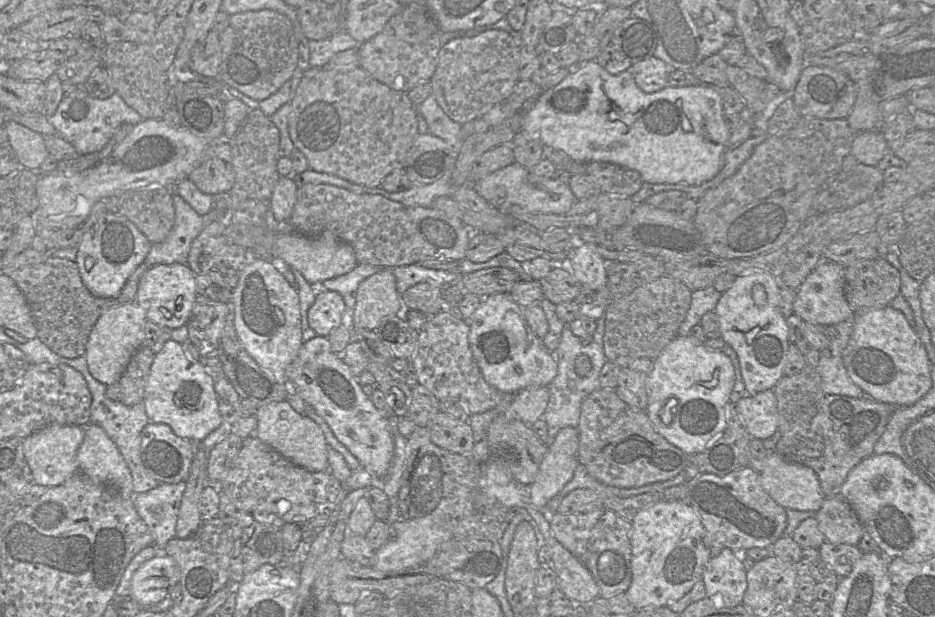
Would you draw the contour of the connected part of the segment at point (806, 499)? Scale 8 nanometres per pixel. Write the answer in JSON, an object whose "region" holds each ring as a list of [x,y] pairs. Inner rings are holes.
{"region":[[[769,451],[759,477],[763,489],[785,509],[816,513],[825,499],[817,474],[812,468],[789,462],[775,451]]]}

